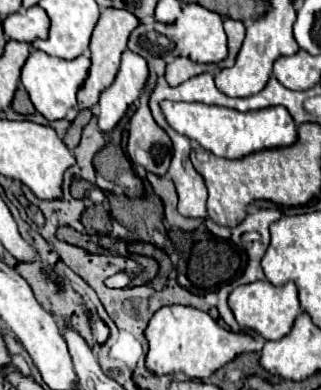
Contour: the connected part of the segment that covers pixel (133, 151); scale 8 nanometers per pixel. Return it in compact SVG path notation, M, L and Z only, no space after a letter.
M156 59L154 63L150 63L150 79L148 79L148 85L140 97L140 107L136 109L136 113L132 115L130 119L130 137L128 137L128 157L134 165L140 165L144 167L146 171L162 177L166 175L168 167L170 167L170 161L172 161L172 141L170 137L166 135L166 131L162 127L158 127L158 123L152 119L152 113L150 113L150 107L148 107L148 99L150 99L150 93L158 81L160 75L164 75L164 59Z

